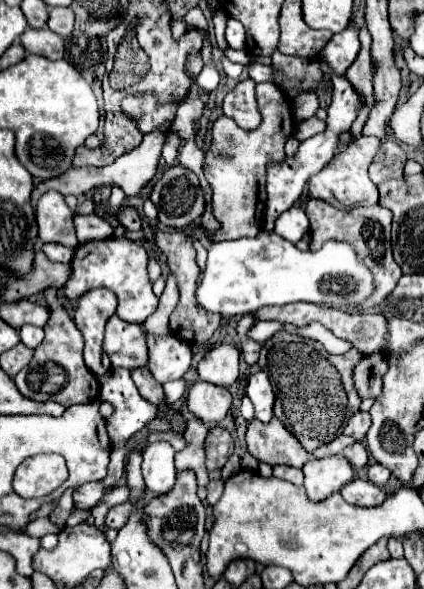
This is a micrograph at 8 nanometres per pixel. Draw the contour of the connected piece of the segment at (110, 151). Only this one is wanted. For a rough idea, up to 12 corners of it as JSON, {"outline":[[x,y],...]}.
{"outline":[[105,97],[103,149],[79,147],[73,165],[103,167],[141,141],[123,97]]}

